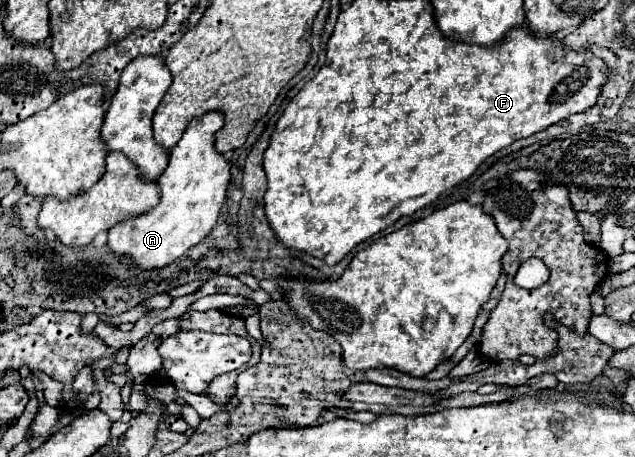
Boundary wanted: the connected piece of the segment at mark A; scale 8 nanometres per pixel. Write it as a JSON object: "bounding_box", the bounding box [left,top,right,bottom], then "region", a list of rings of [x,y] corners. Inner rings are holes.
{"bounding_box":[107,113,231,273],"region":[[[205,113],[195,117],[181,141],[169,151],[169,165],[163,171],[163,175],[157,179],[159,191],[161,191],[161,203],[155,205],[155,209],[149,209],[147,213],[143,213],[143,217],[133,217],[131,221],[123,221],[121,229],[111,229],[109,231],[109,239],[107,239],[107,247],[115,253],[115,255],[125,255],[129,259],[133,259],[133,273],[141,273],[141,271],[151,271],[151,269],[161,269],[171,265],[175,259],[179,259],[187,249],[191,249],[193,245],[201,243],[215,227],[221,207],[225,203],[225,193],[229,187],[229,179],[231,179],[231,165],[225,161],[223,155],[219,155],[215,151],[215,131],[221,129],[223,125],[223,115],[221,113]]]}

